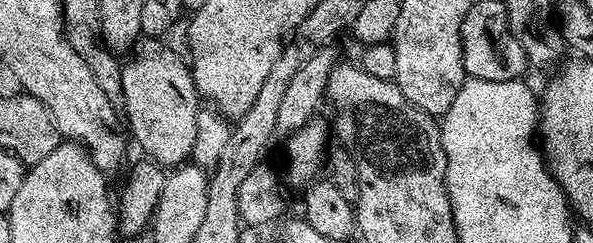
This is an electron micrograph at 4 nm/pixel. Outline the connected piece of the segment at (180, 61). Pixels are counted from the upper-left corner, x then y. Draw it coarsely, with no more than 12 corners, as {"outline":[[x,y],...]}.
{"outline":[[159,38],[122,63],[121,110],[150,161],[197,140],[191,67]]}

